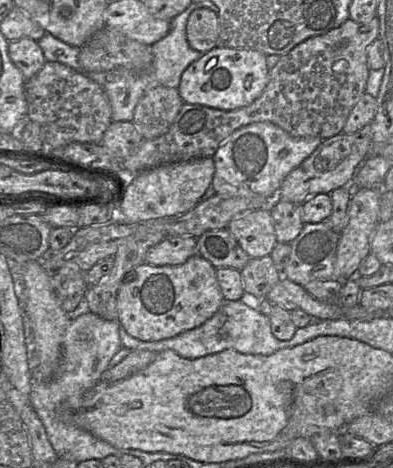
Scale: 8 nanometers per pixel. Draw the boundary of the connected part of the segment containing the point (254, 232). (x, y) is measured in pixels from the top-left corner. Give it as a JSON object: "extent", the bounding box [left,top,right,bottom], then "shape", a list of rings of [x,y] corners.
{"extent":[227,208,277,259],"shape":[[[268,208],[253,210],[234,218],[227,229],[250,259],[269,256],[277,244]]]}

